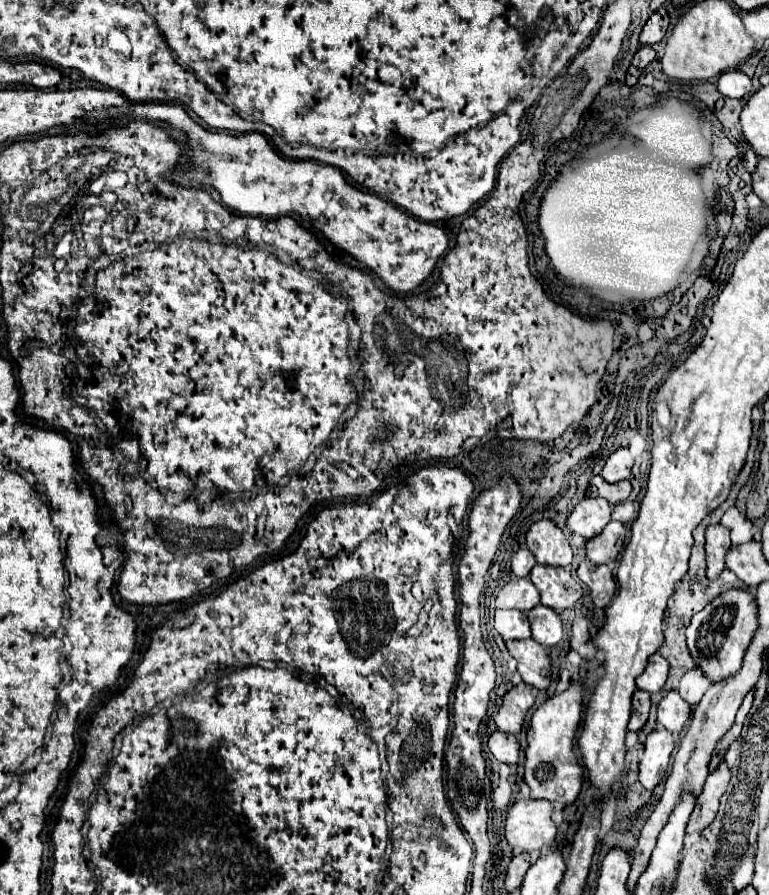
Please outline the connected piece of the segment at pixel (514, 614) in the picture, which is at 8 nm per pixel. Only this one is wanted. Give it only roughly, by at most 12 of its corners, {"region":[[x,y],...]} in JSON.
{"region":[[497,610],[495,628],[503,640],[531,638],[525,612]]}

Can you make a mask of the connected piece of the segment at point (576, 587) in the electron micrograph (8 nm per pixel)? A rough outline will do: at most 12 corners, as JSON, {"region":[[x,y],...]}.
{"region":[[535,564],[541,604],[563,612],[583,596],[565,568]]}

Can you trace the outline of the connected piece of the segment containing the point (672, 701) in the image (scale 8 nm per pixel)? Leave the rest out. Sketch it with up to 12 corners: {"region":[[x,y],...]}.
{"region":[[671,690],[659,702],[657,722],[679,734],[691,706]]}

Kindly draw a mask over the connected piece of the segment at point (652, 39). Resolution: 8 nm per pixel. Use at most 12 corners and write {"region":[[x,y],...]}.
{"region":[[665,8],[651,14],[643,26],[641,44],[659,44],[669,28]]}

